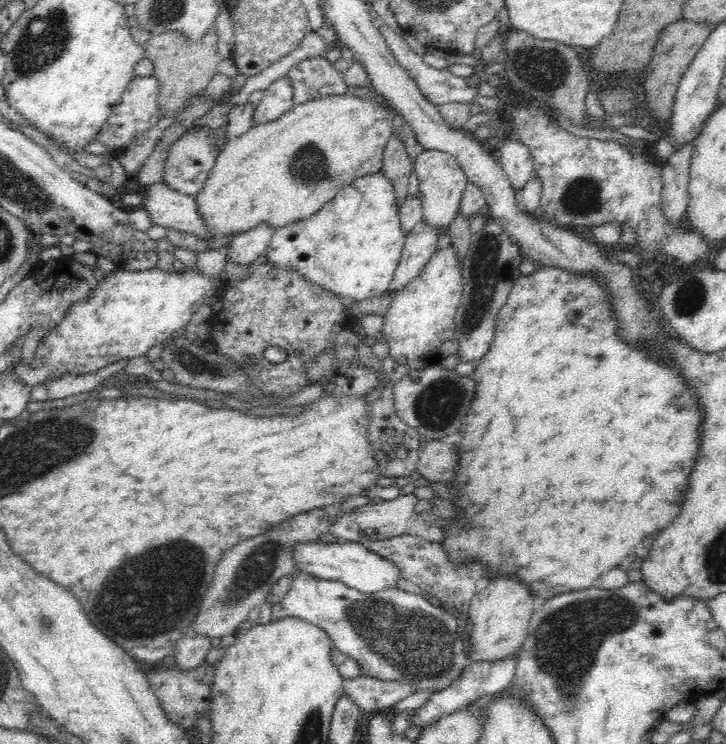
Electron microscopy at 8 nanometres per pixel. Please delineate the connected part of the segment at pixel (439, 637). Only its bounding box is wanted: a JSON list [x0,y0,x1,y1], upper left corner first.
[271,570,471,694]

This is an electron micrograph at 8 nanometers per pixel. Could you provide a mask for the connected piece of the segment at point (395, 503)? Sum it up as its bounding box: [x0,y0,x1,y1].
[329,493,418,543]

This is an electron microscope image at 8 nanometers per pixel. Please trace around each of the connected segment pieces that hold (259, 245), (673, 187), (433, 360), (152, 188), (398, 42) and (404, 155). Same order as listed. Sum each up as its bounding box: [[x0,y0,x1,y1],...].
[[226,222,274,266],[662,141,694,223],[380,245,462,371],[140,182,218,242],[376,20,478,106],[381,133,412,208]]

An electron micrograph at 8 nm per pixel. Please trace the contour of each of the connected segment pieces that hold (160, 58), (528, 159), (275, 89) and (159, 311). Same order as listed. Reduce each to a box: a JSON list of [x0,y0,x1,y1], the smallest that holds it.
[[144,27,219,117],[495,139,535,191],[254,75,295,124],[8,266,227,388]]

